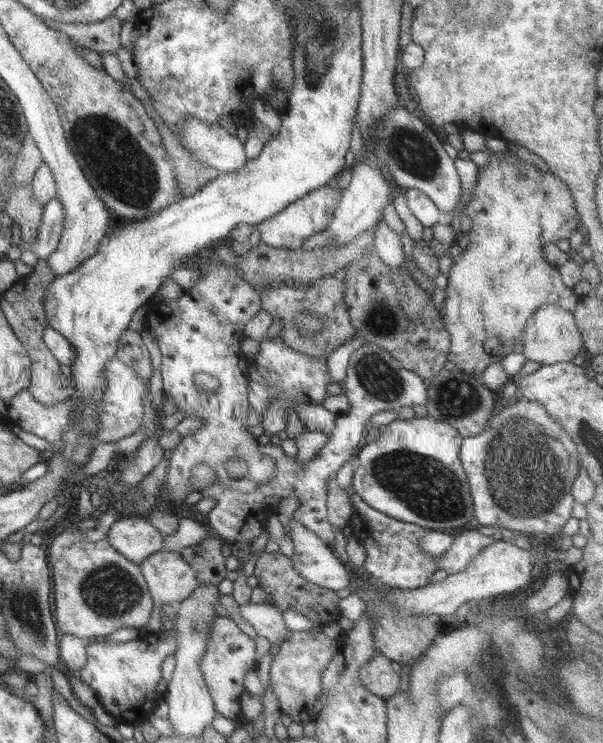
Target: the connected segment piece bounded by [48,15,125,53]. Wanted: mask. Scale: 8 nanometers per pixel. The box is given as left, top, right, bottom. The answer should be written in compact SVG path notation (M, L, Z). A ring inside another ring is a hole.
M115 15L88 24L66 24L61 20L48 20L50 26L65 32L78 44L84 44L86 48L96 52L110 53L116 53L121 48L119 34L124 23Z

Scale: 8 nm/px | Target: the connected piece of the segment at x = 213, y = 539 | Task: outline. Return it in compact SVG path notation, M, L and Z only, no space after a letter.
M208 529L208 537L194 546L187 546L178 553L196 571L200 583L219 585L226 579L226 557L220 551L225 541L218 533Z

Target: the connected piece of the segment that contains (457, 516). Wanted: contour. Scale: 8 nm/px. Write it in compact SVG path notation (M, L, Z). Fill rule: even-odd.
M426 415L424 417L414 416L411 419L400 419L386 424L386 426L376 426L373 428L369 425L368 431L371 433L371 439L358 452L358 466L354 468L353 480L351 483L351 490L353 490L362 500L371 506L372 508L382 512L382 514L388 515L396 520L417 524L422 528L432 530L446 530L446 528L460 528L464 524L468 524L472 518L474 518L474 510L472 510L472 496L470 496L470 490L467 482L465 471L463 470L462 460L460 458L460 445L462 445L463 437L460 436L460 432L450 426L448 422L442 422L442 420L436 420L432 416Z

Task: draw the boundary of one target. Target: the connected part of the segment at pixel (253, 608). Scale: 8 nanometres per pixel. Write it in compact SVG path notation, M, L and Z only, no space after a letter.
M248 603L239 606L240 616L249 622L258 635L268 639L271 643L279 645L290 635L282 612L274 605L266 603Z

